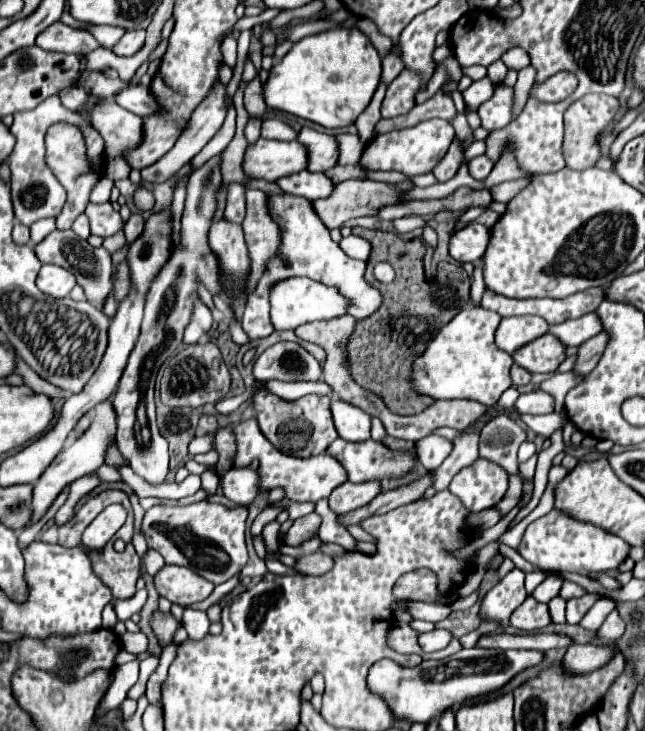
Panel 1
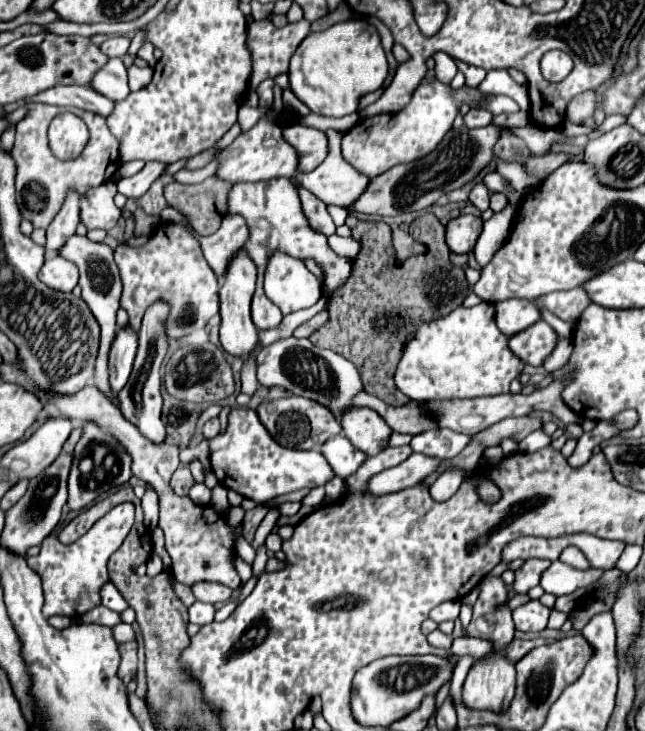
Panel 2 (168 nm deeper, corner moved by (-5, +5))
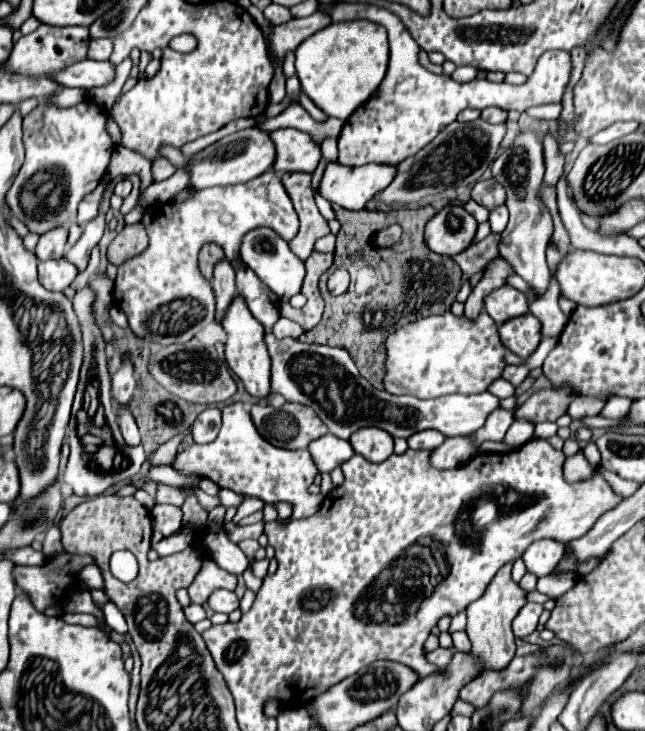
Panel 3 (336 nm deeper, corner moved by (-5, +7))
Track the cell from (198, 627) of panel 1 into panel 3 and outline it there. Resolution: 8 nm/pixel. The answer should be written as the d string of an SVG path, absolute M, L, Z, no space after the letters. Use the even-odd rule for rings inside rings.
M188 605L188 607L184 607L184 615L186 615L186 619L190 621L190 623L198 623L198 621L202 621L202 619L206 619L206 611L204 611L204 607L202 605Z

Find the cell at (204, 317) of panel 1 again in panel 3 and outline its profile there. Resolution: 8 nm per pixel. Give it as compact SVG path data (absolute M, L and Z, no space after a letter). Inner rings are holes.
M266 171L248 183L194 191L180 203L148 205L140 223L146 227L150 245L140 257L128 259L118 267L114 283L114 303L120 309L124 305L124 313L134 335L160 345L186 343L202 327L214 321L215 295L210 282L200 277L198 271L198 255L206 243L216 243L224 249L226 259L236 271L238 293L244 297L250 313L266 329L272 329L272 325L280 319L280 299L270 289L262 289L262 281L256 273L252 273L252 269L244 267L238 257L240 237L244 237L248 229L264 225L276 229L276 233L280 233L286 241L296 237L300 225L298 215L274 171Z

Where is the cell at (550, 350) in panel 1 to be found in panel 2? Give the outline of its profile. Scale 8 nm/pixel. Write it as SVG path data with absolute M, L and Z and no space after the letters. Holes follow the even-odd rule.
M538 321L526 331L510 337L508 345L512 353L516 353L516 357L520 357L524 363L540 367L544 365L546 357L554 351L556 341L558 341L556 331L546 321Z

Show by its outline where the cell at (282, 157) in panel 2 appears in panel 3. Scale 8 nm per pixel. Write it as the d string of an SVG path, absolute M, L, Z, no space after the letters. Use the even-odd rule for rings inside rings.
M254 125L250 129L226 135L220 141L212 143L210 147L188 157L184 169L188 171L190 185L194 189L206 189L206 187L216 187L216 185L246 183L246 181L258 177L260 173L272 169L272 161L274 161L272 139L268 133L264 133L260 127Z

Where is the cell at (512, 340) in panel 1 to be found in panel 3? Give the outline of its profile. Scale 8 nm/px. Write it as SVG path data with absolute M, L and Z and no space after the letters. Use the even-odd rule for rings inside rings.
M502 285L484 297L484 311L496 321L496 325L502 325L512 317L528 313L528 299L522 291Z

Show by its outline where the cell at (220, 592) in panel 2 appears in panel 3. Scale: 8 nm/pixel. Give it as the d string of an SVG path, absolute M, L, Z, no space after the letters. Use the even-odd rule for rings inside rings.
M218 589L216 593L212 593L212 597L208 599L208 605L210 605L210 609L212 611L216 611L216 613L232 613L234 609L238 609L240 607L240 599L236 597L236 593L234 591L222 591L222 589Z

